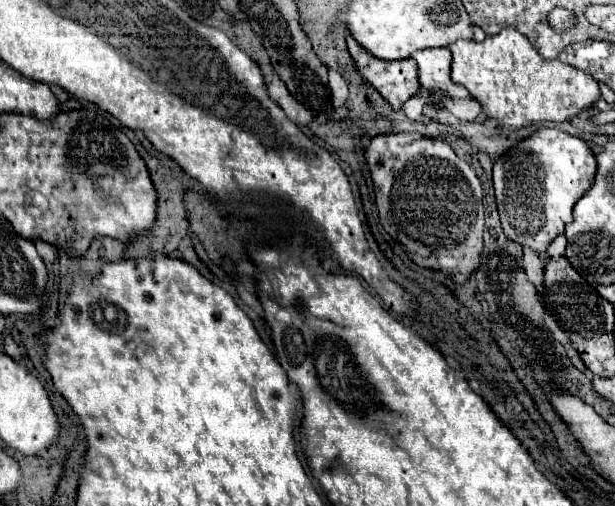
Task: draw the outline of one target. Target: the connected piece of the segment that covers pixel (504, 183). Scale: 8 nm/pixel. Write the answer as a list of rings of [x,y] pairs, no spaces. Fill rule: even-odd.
[[[537,129],[505,151],[493,163],[493,183],[501,227],[507,239],[545,253],[549,243],[571,221],[577,199],[591,187],[595,167],[597,163],[587,143],[559,129]]]

